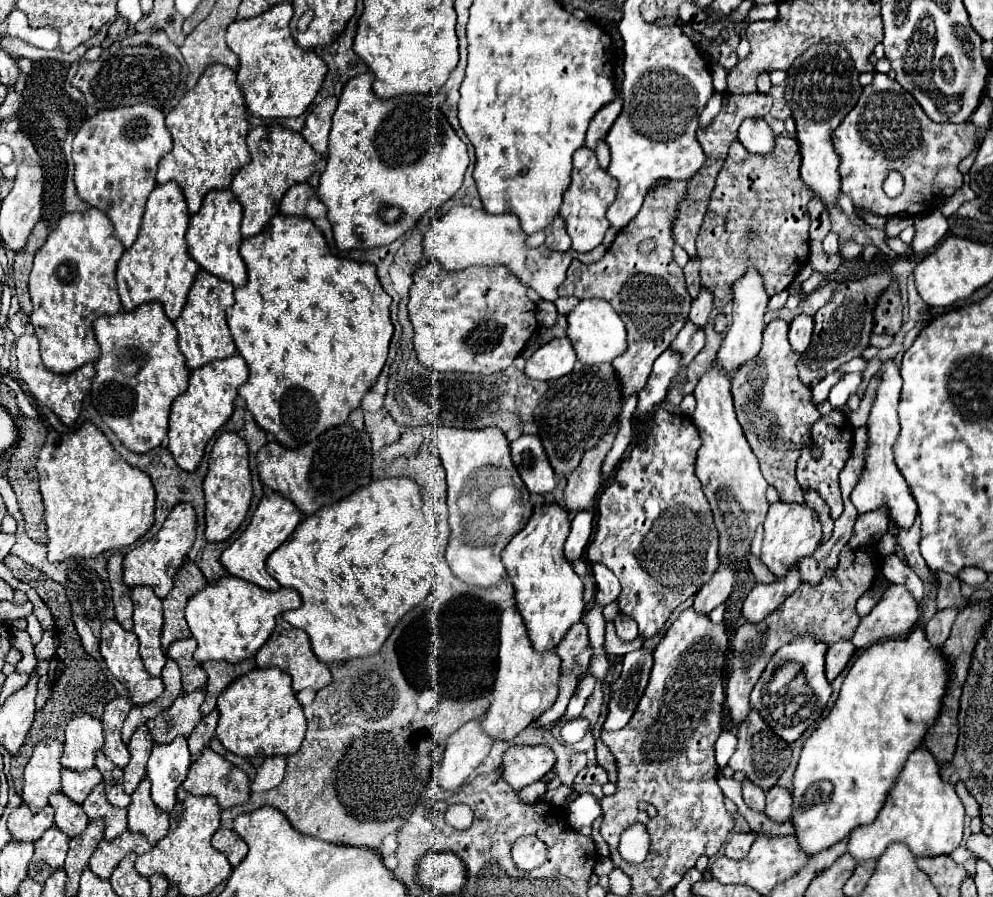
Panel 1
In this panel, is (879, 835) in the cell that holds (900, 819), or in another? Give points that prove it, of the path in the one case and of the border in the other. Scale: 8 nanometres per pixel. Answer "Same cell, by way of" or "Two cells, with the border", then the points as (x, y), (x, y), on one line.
Same cell, by way of (890, 833)

